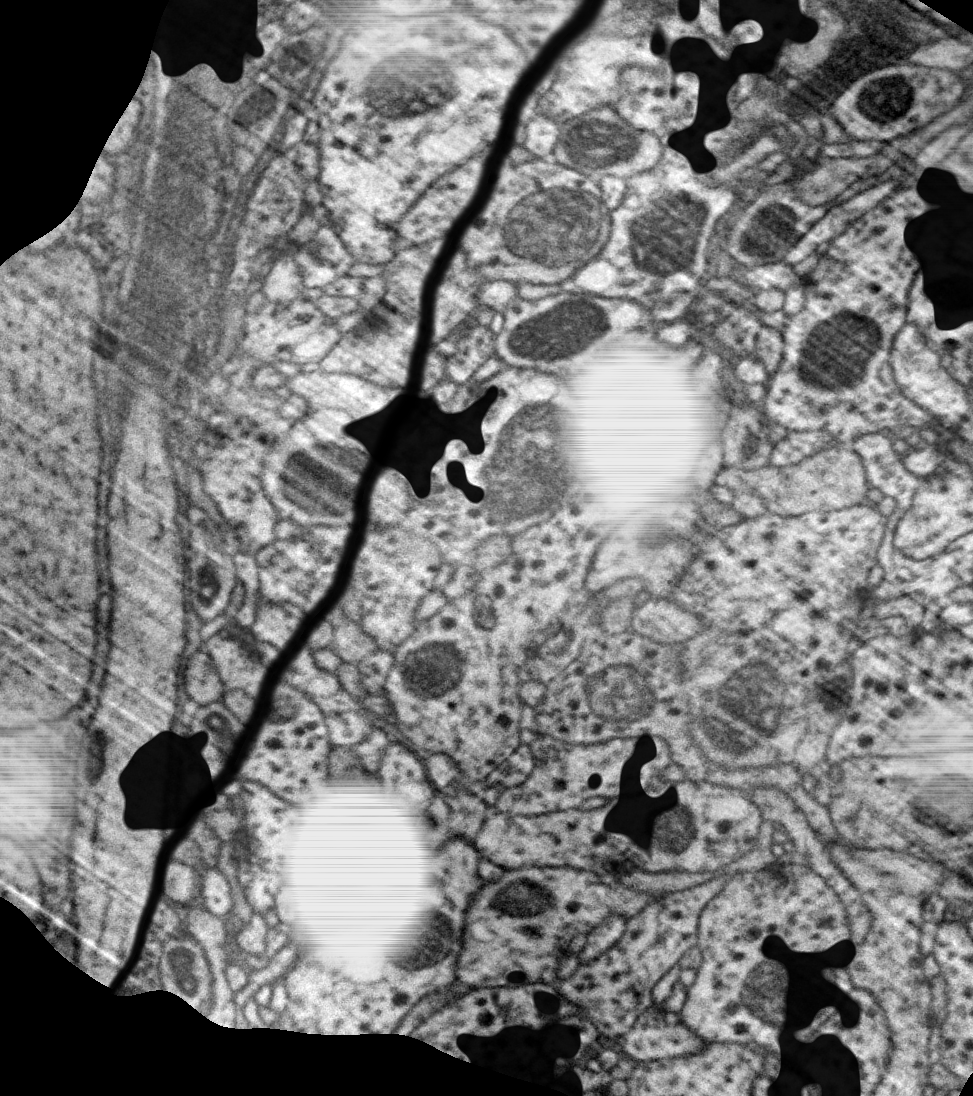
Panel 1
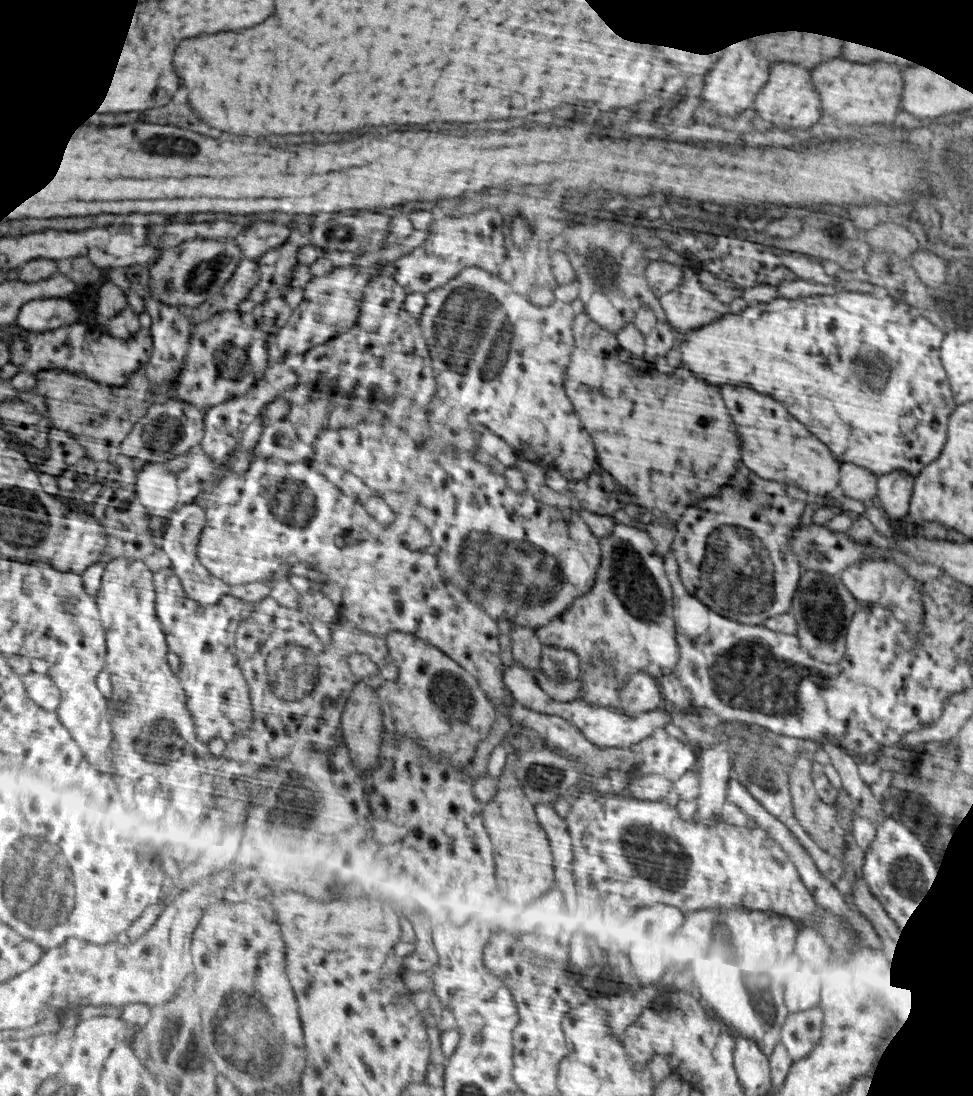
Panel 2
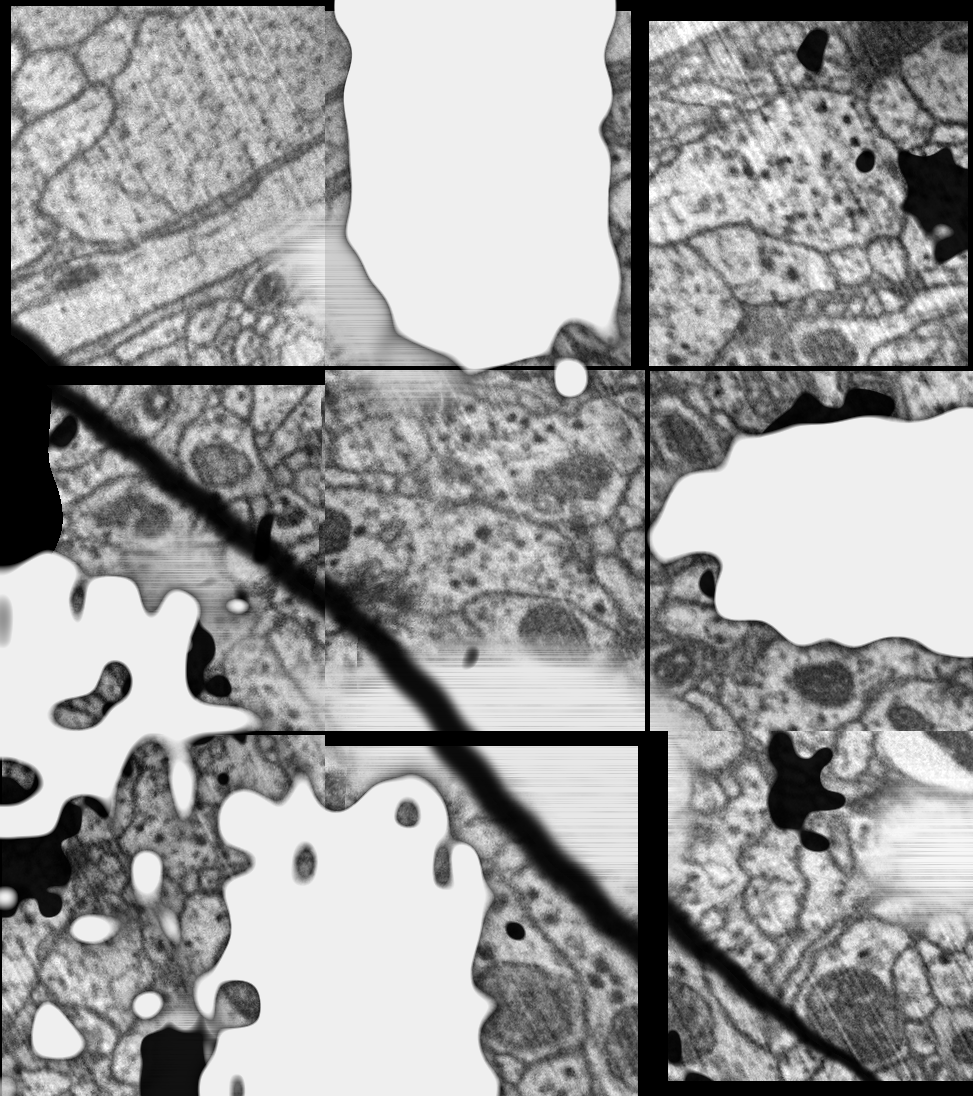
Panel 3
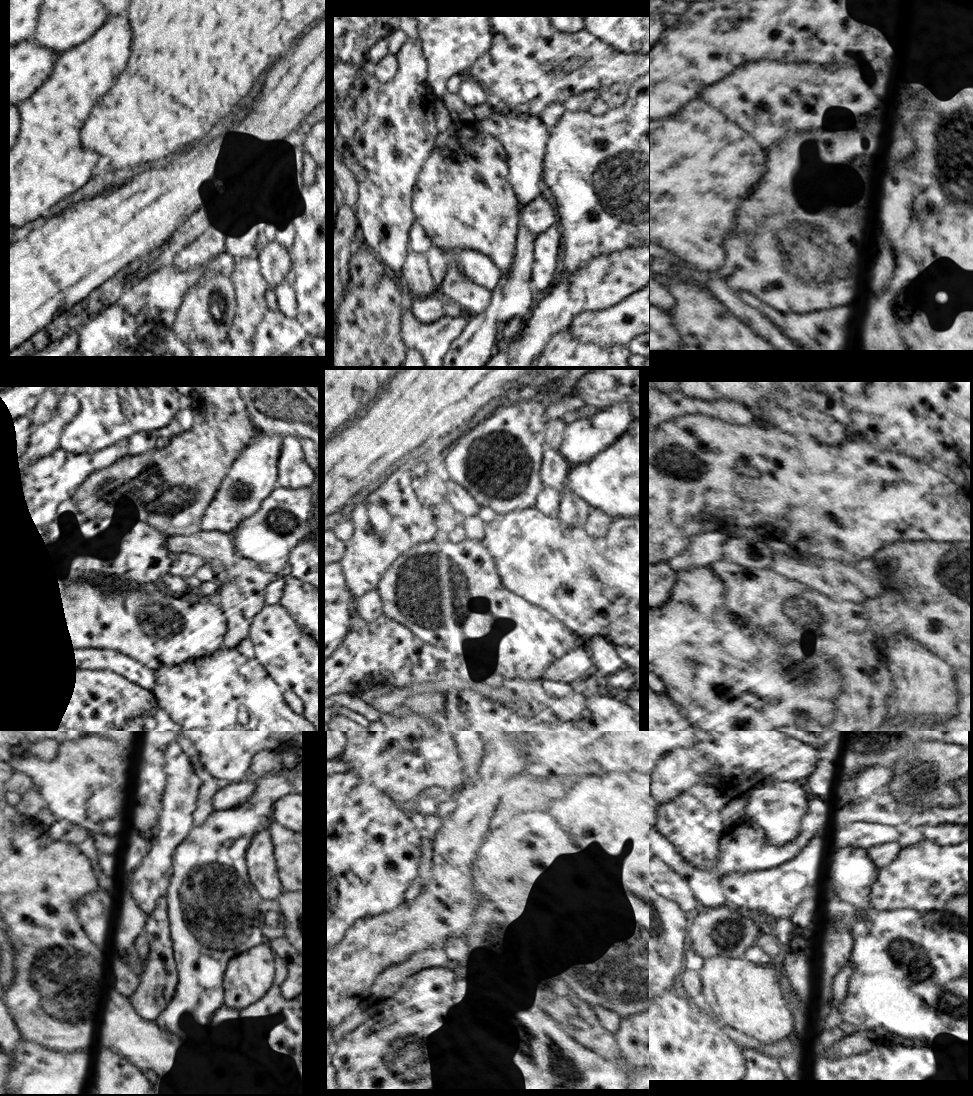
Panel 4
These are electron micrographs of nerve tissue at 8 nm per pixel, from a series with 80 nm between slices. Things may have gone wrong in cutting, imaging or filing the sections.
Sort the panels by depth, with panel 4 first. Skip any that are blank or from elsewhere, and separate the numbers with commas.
4, 3, 2, 1

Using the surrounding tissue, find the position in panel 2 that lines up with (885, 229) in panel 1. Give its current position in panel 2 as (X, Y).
(779, 886)

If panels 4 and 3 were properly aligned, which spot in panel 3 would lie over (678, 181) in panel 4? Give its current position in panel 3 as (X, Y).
(666, 316)

